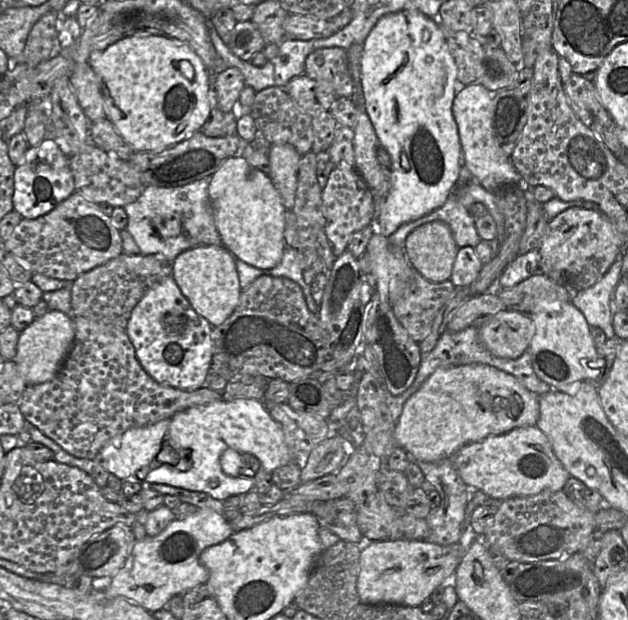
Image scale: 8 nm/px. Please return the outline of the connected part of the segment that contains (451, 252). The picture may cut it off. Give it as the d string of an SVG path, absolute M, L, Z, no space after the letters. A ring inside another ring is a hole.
M438 220L411 231L403 246L411 267L435 283L450 279L458 249L448 224Z

